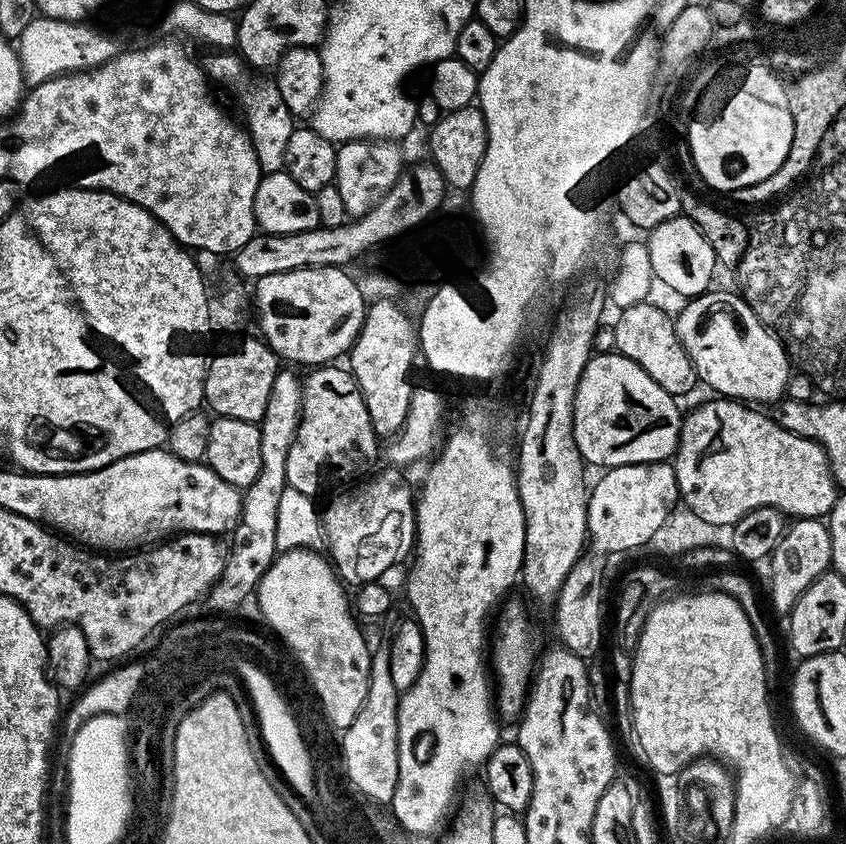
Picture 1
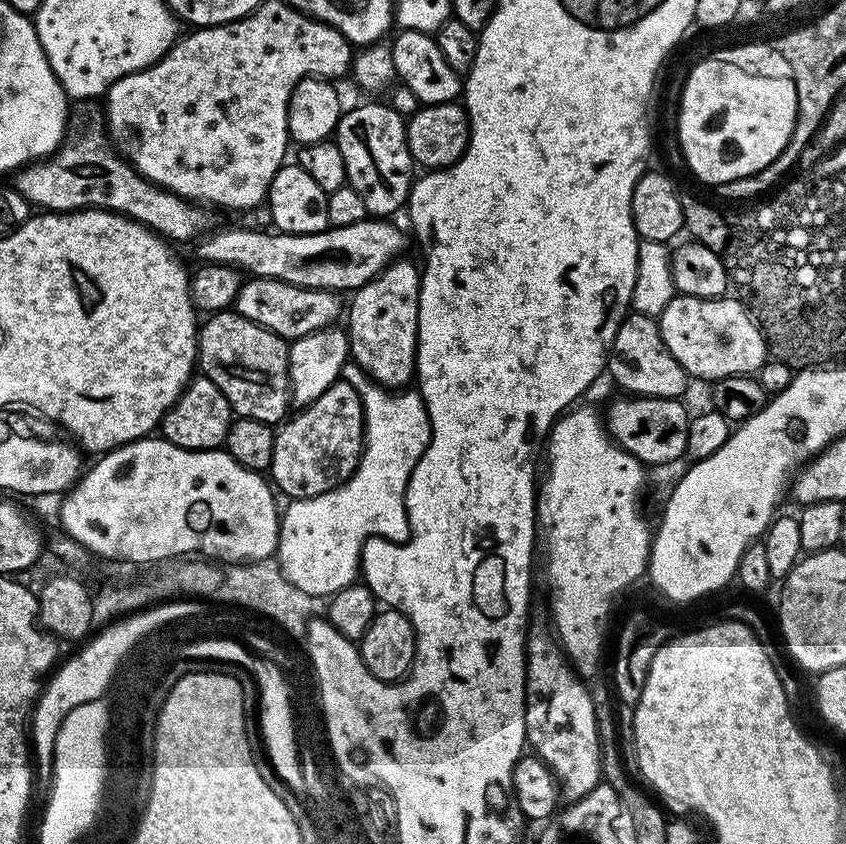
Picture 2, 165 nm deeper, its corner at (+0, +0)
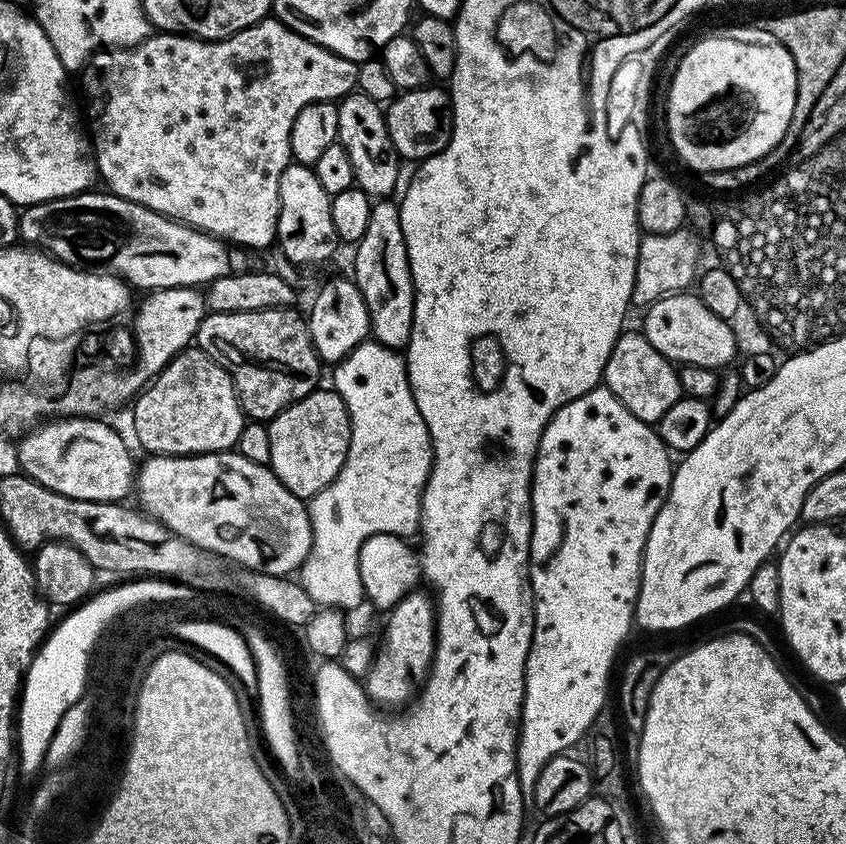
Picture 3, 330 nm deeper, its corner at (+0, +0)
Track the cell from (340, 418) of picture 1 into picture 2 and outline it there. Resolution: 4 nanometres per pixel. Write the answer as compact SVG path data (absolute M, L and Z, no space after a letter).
M341 378L334 386L330 386L330 390L326 390L326 394L322 394L322 398L295 414L296 417L293 415L285 419L276 432L270 480L279 491L281 488L285 492L285 497L305 500L307 496L326 494L332 488L337 488L350 479L352 471L360 464L360 453L364 451L364 404L358 390Z

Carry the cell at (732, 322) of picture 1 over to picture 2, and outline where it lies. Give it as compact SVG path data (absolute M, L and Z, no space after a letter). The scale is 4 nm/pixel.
M677 294L658 318L666 350L678 358L689 377L715 382L727 376L759 372L766 359L766 341L759 324L739 299L708 299Z

